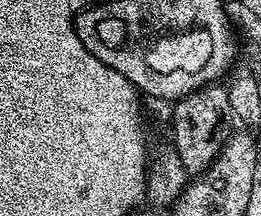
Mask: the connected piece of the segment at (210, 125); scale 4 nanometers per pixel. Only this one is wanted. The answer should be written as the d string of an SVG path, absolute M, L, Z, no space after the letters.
M209 84L176 100L173 108L175 110L171 113L171 133L175 136L174 151L187 168L188 174L204 173L217 159L229 136L227 120L231 121L233 116L227 90L222 84Z

